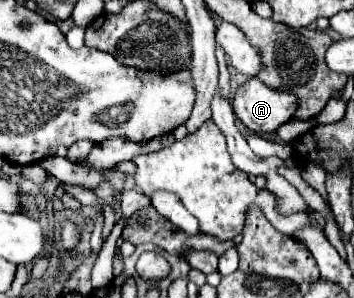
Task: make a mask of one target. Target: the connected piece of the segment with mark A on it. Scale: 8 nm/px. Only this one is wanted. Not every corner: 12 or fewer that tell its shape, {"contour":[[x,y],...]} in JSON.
{"contour":[[256,77],[232,99],[236,119],[274,133],[294,117],[292,93]]}

